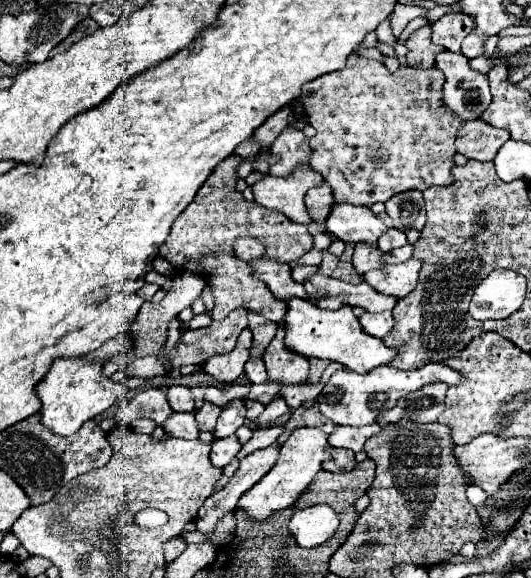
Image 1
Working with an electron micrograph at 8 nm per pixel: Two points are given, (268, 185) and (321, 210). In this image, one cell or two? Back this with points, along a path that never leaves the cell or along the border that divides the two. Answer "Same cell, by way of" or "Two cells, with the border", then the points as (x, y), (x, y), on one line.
Two cells, with the border (313, 224), (310, 215), (308, 215), (308, 210), (306, 209), (304, 199), (307, 195), (307, 192), (313, 186), (320, 186), (324, 181)

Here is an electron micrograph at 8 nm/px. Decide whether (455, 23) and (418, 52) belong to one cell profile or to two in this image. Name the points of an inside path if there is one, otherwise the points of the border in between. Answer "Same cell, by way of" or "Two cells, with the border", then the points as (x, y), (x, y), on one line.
Two cells, with the border (431, 23), (432, 41), (435, 44), (438, 44), (440, 47), (443, 47), (444, 50)

